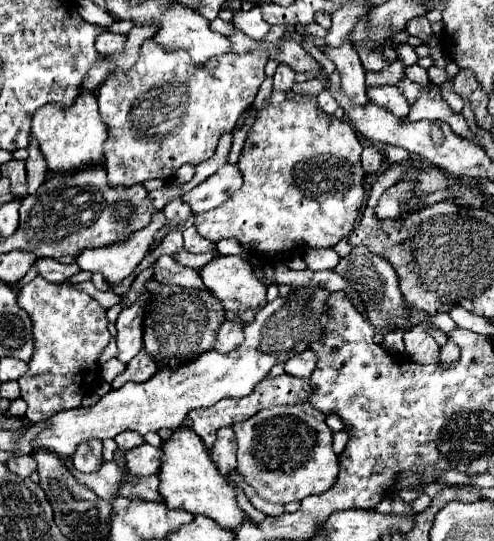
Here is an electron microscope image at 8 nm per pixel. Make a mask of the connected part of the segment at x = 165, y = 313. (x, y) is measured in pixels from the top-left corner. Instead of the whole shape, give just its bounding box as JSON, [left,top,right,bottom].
[143,280,225,368]

